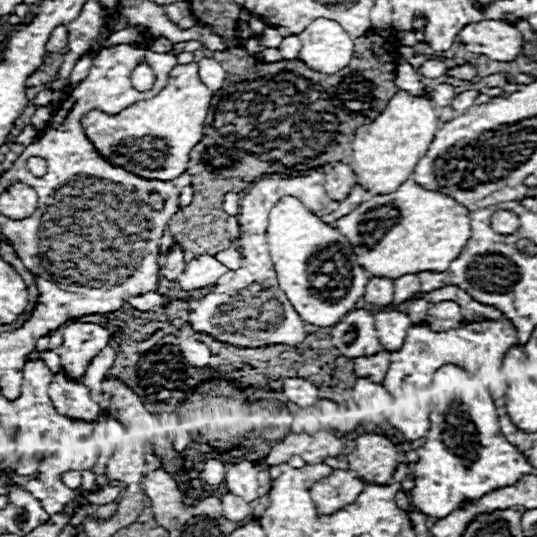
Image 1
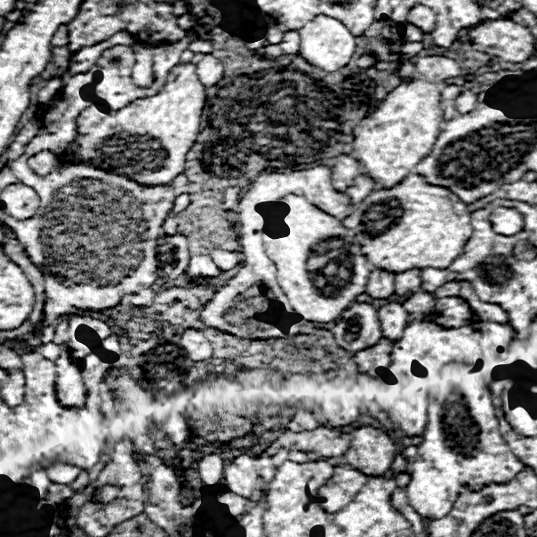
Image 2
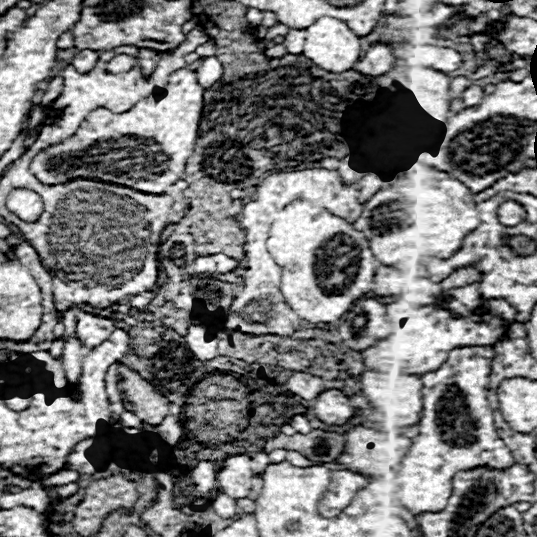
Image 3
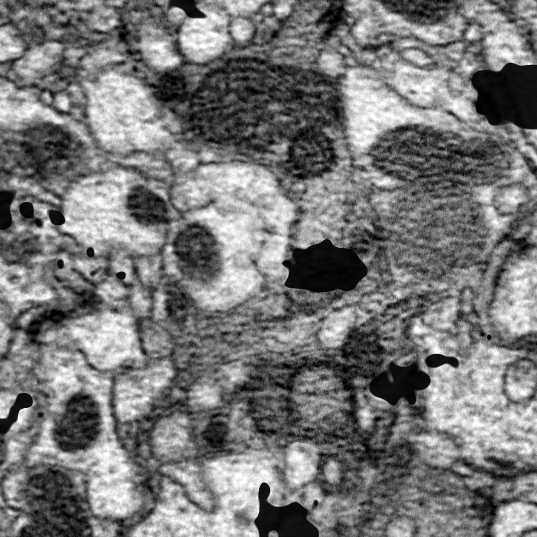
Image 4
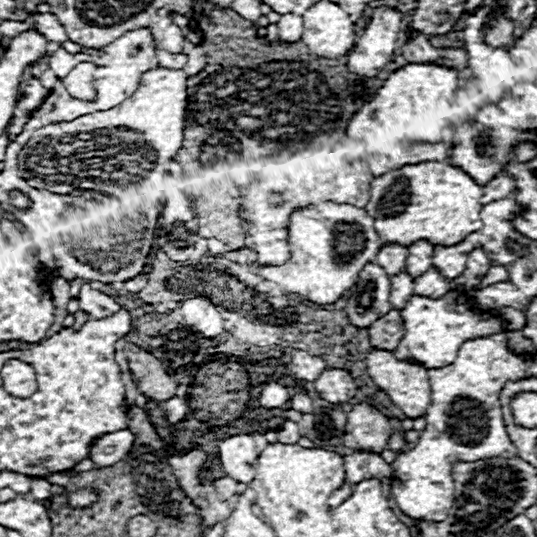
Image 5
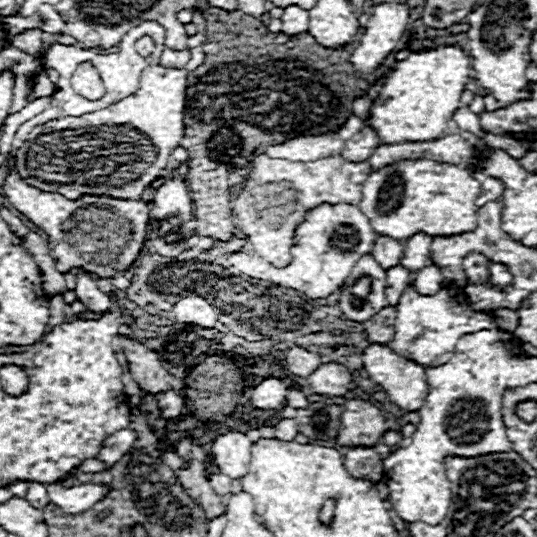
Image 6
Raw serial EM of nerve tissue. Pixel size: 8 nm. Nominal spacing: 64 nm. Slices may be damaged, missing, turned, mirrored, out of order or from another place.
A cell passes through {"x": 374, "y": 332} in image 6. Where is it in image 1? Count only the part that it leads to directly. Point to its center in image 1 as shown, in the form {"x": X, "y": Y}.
{"x": 375, "y": 369}

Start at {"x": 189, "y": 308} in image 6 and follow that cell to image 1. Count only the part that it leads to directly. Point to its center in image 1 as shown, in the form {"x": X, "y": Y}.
{"x": 195, "y": 354}

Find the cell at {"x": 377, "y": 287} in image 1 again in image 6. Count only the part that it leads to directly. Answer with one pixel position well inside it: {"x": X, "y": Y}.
{"x": 388, "y": 253}

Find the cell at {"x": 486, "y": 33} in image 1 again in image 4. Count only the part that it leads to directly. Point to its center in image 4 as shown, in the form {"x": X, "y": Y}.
{"x": 1, "y": 44}

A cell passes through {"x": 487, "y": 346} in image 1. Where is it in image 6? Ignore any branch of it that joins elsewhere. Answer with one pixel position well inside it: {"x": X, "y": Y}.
{"x": 428, "y": 328}

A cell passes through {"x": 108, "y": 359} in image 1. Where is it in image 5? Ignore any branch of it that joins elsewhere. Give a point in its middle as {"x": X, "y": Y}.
{"x": 81, "y": 394}

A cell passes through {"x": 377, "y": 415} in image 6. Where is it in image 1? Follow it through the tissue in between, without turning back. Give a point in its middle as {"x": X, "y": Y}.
{"x": 375, "y": 458}

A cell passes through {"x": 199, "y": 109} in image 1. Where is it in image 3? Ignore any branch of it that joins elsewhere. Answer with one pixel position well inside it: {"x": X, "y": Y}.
{"x": 173, "y": 119}

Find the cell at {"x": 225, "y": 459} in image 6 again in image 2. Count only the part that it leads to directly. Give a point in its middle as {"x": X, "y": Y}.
{"x": 240, "y": 477}

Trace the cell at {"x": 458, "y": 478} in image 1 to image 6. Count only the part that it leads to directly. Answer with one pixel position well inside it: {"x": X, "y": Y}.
{"x": 462, "y": 418}

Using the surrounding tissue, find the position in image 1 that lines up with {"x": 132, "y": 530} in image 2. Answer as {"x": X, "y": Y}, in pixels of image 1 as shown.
{"x": 134, "y": 529}

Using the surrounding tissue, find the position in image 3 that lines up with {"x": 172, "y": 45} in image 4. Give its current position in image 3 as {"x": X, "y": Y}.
{"x": 364, "y": 51}

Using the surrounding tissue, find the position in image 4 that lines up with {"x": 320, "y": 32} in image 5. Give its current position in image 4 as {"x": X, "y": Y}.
{"x": 211, "y": 30}

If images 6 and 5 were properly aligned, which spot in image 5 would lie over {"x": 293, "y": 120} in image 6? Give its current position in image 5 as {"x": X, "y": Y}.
{"x": 288, "y": 122}

